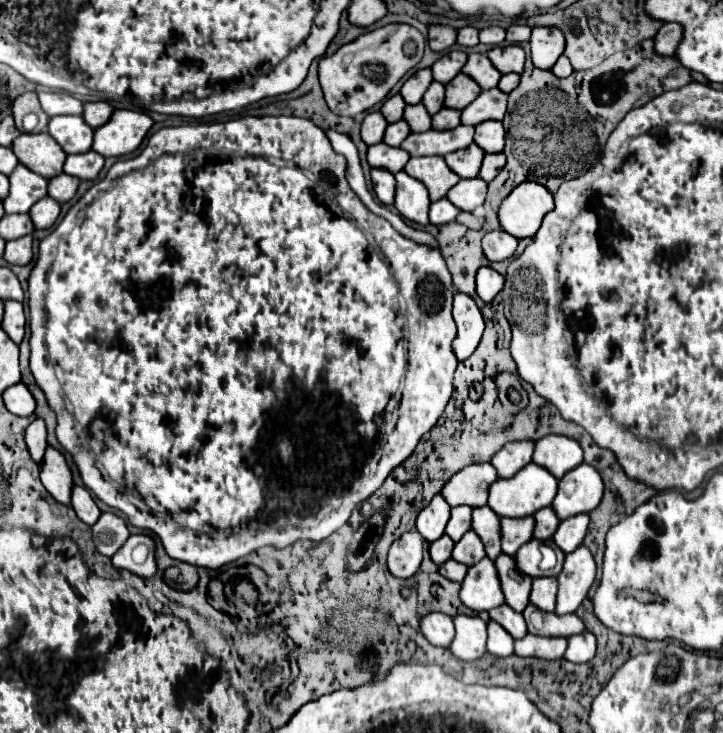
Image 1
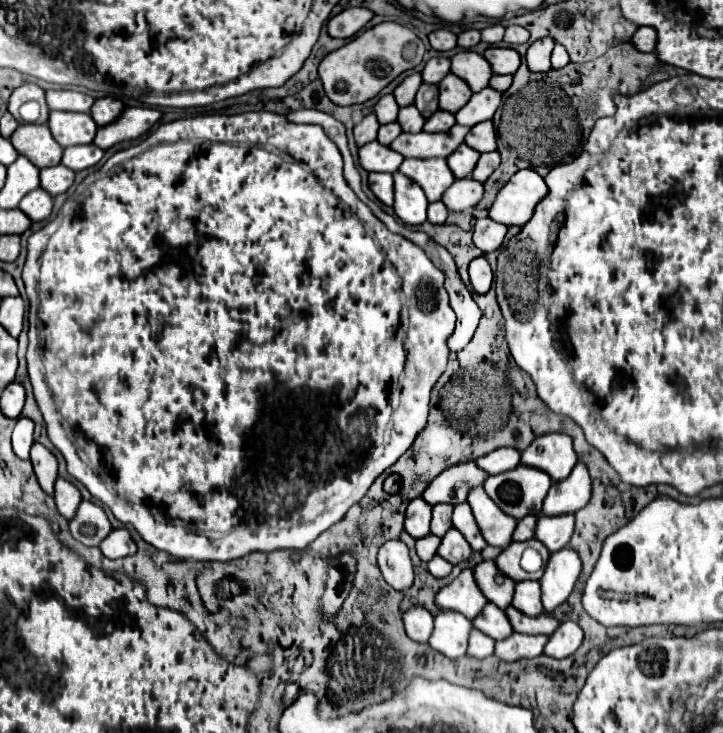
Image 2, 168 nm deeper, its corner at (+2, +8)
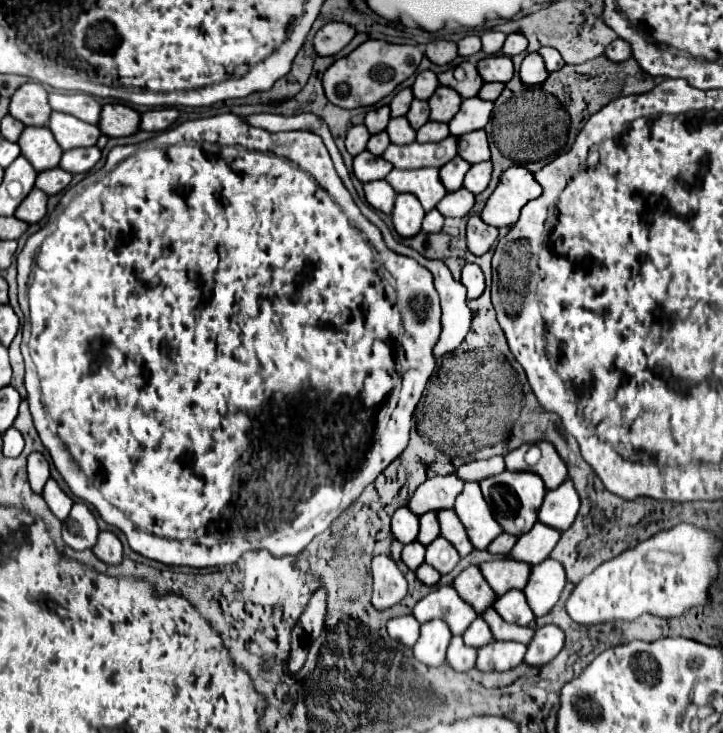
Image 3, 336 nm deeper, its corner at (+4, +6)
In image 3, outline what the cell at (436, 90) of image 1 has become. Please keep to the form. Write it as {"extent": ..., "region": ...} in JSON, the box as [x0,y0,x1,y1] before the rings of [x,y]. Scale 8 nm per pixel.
{"extent":[405,100,429,130],"region":[[[413,100],[405,118],[409,120],[413,130],[419,130],[429,120],[429,104],[423,100]]]}

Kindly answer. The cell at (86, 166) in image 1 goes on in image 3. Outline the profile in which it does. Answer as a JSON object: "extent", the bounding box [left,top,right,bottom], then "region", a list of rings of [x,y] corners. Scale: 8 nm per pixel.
{"extent":[59,146,101,174],"region":[[[97,146],[91,148],[73,148],[63,152],[63,158],[59,162],[59,166],[71,174],[77,172],[89,172],[101,158],[101,152]]]}

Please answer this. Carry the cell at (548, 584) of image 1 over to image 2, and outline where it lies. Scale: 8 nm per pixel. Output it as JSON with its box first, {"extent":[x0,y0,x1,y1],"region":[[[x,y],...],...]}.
{"extent":[513,580,543,616],"region":[[[523,580],[515,586],[513,606],[527,616],[537,616],[543,612],[541,604],[541,584],[537,580]]]}

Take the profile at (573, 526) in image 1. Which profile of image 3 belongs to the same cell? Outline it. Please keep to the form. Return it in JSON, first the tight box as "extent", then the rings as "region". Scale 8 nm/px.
{"extent":[509,522,561,566],"region":[[[535,522],[531,532],[517,538],[517,544],[509,550],[509,558],[535,566],[535,564],[543,562],[545,558],[549,558],[551,550],[559,542],[559,538],[561,538],[559,532],[555,532],[553,528],[549,528],[541,522]]]}

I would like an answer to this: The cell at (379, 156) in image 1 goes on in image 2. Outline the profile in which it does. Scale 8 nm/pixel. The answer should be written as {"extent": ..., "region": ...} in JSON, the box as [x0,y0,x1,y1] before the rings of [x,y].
{"extent":[359,142,403,172],"region":[[[369,142],[359,148],[359,164],[367,172],[395,172],[403,162],[399,152],[393,152],[389,146],[381,146],[381,142]]]}

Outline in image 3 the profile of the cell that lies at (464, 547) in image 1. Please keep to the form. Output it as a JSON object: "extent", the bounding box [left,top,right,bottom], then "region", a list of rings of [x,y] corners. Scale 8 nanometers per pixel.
{"extent":[425,538,459,574],"region":[[[435,538],[429,546],[427,546],[427,554],[425,554],[425,562],[429,566],[433,566],[435,570],[439,570],[441,574],[447,574],[455,568],[455,564],[459,562],[459,554],[455,552],[455,548],[451,546],[451,542],[445,542],[445,538]]]}

